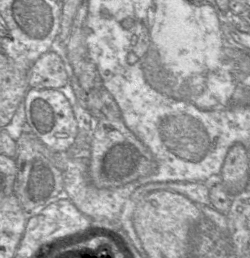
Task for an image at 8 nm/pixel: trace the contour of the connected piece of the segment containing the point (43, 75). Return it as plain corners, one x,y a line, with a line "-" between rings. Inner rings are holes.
54,51
42,54
27,72
29,88
60,89
70,82
63,59

